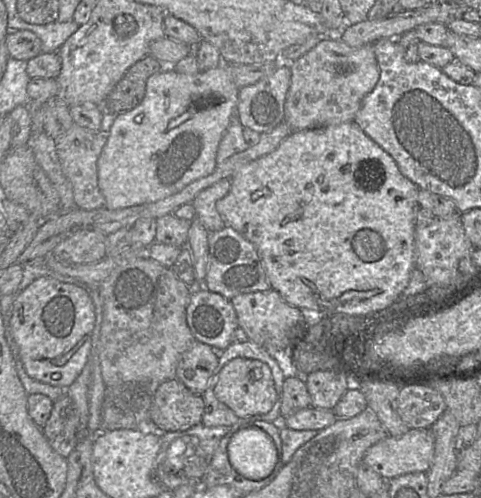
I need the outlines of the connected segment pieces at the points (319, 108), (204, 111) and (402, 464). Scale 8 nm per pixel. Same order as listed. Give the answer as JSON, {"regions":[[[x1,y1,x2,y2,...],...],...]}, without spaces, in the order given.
{"regions":[[[322,39,289,67,291,82,284,123,292,132,354,121,364,97,374,89,380,77,373,44,352,47,340,39]],[[221,62,217,67,194,74,182,74,170,67,151,75,146,83,146,92,143,100,132,110,117,114,108,132,108,139,97,160,98,187,105,201,105,208,109,210,126,208,134,205,155,202,173,195,190,182,204,177,216,168,216,153,224,132,230,124,232,116,237,114,239,87,231,75,231,63]],[[411,428,398,436,387,436,372,445,364,454,362,461,387,481,407,473,427,473,433,458,434,438,429,428]]]}

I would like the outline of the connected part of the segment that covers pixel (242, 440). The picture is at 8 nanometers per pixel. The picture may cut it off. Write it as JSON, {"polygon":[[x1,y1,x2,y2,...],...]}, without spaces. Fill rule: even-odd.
{"polygon":[[242,428,231,437,228,459,241,476,261,480,271,476,277,465,277,451,270,436,259,428]]}

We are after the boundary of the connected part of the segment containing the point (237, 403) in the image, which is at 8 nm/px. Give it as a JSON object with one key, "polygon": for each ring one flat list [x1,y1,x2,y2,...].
{"polygon":[[235,358,225,364,216,379,214,395,240,419,268,413,277,400,269,366,259,360,248,358]]}

